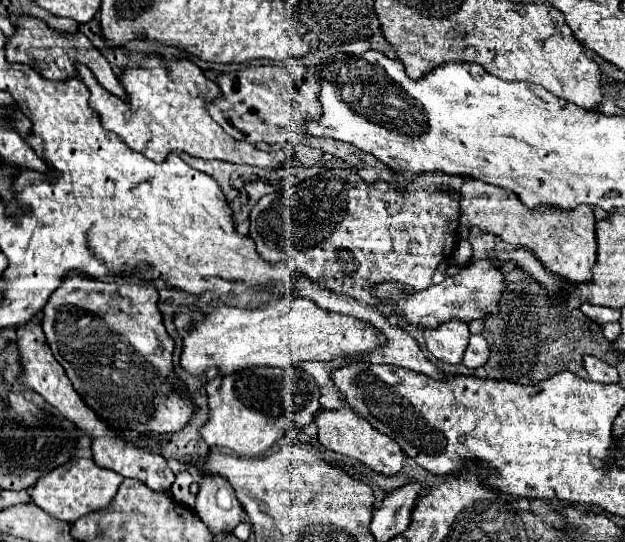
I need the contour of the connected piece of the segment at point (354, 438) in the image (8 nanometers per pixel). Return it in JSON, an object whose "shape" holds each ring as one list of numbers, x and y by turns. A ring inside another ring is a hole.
{"shape":[[341,407,341,409,321,409,319,415,315,415,315,423,319,427,319,443,331,451,337,451,341,455,353,457,357,461,361,461,363,465,383,473,383,475,395,475,403,469,405,457,401,453,401,447,395,443,395,439,379,433,377,429,373,429,365,419,361,419,359,415,353,413,353,409,349,407]]}

